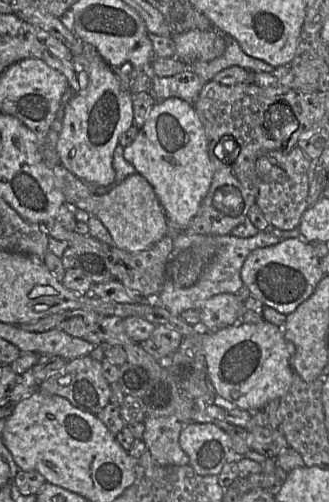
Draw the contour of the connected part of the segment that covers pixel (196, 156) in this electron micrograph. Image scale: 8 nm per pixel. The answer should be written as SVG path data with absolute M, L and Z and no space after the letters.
M178 98L156 102L123 156L153 187L169 223L169 234L184 232L207 195L213 178L204 127L194 107Z

